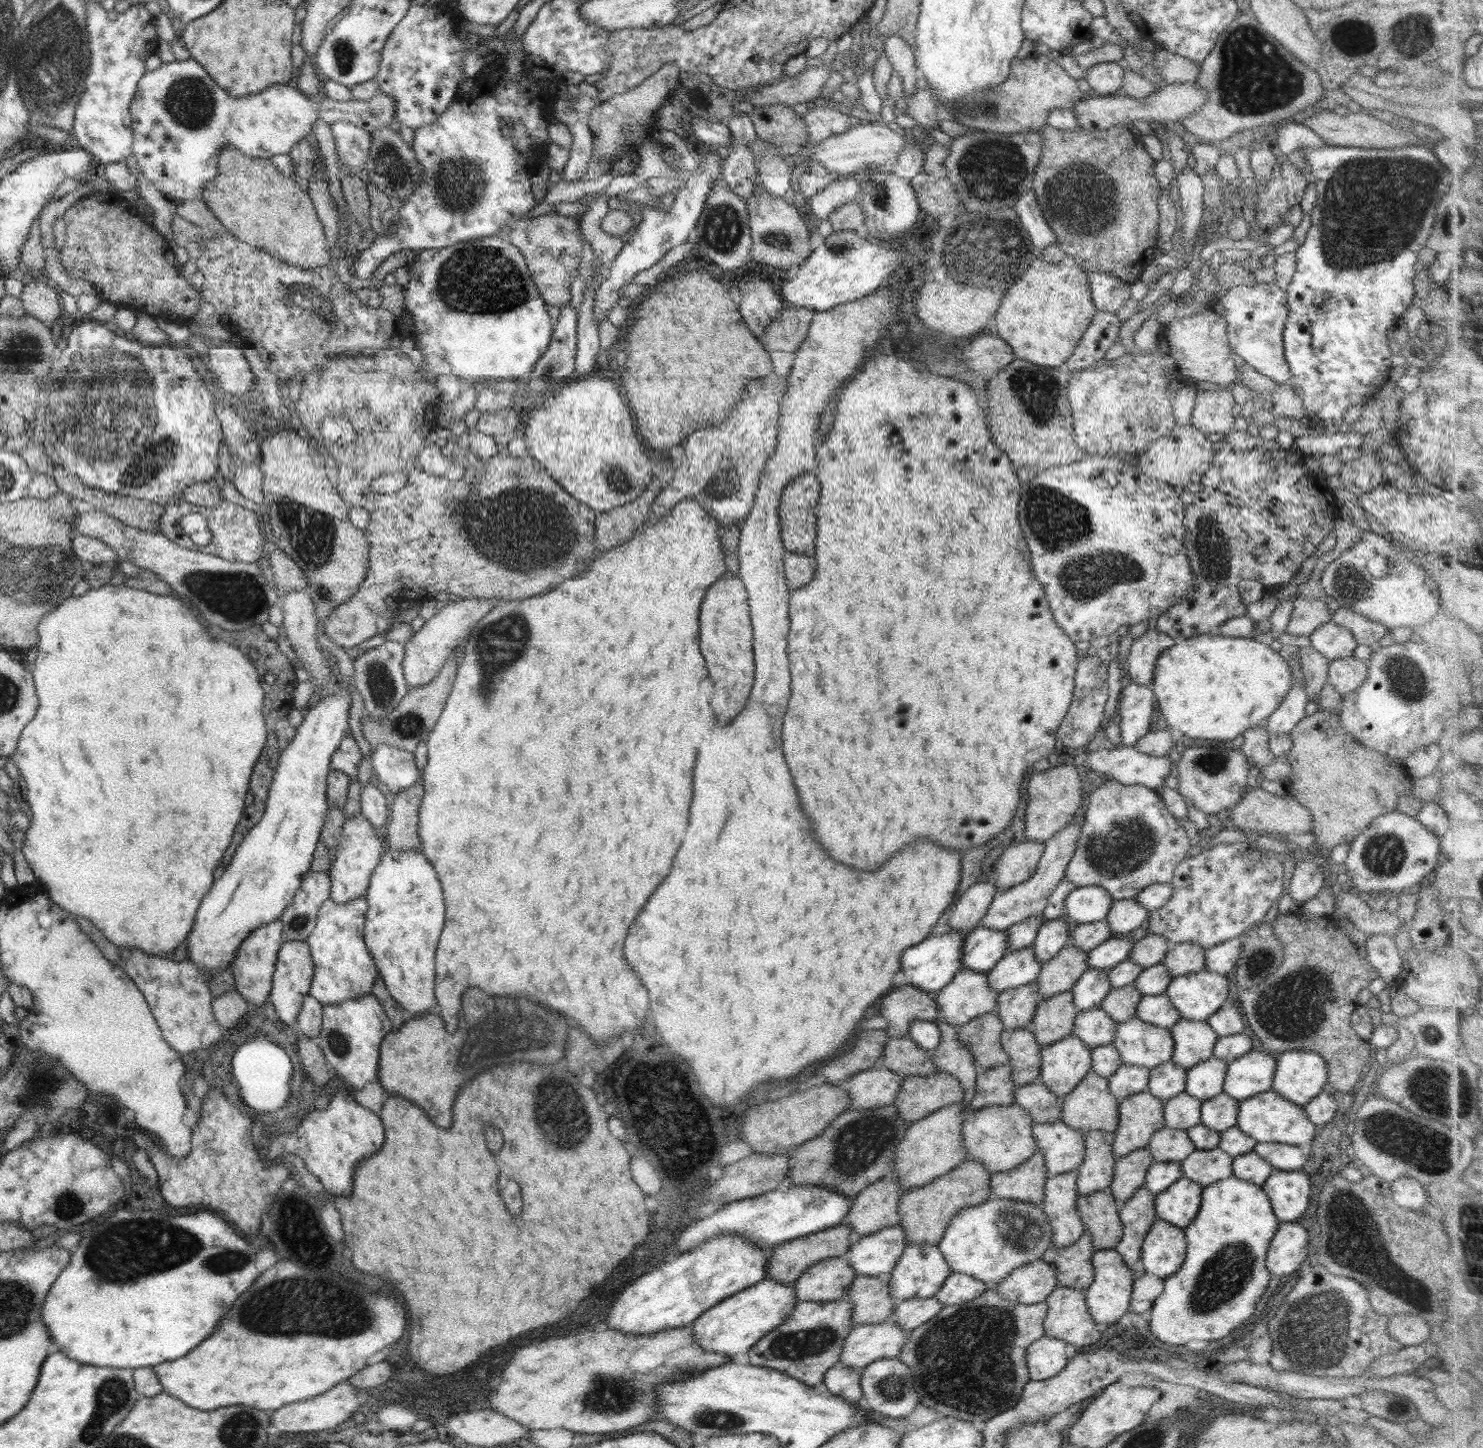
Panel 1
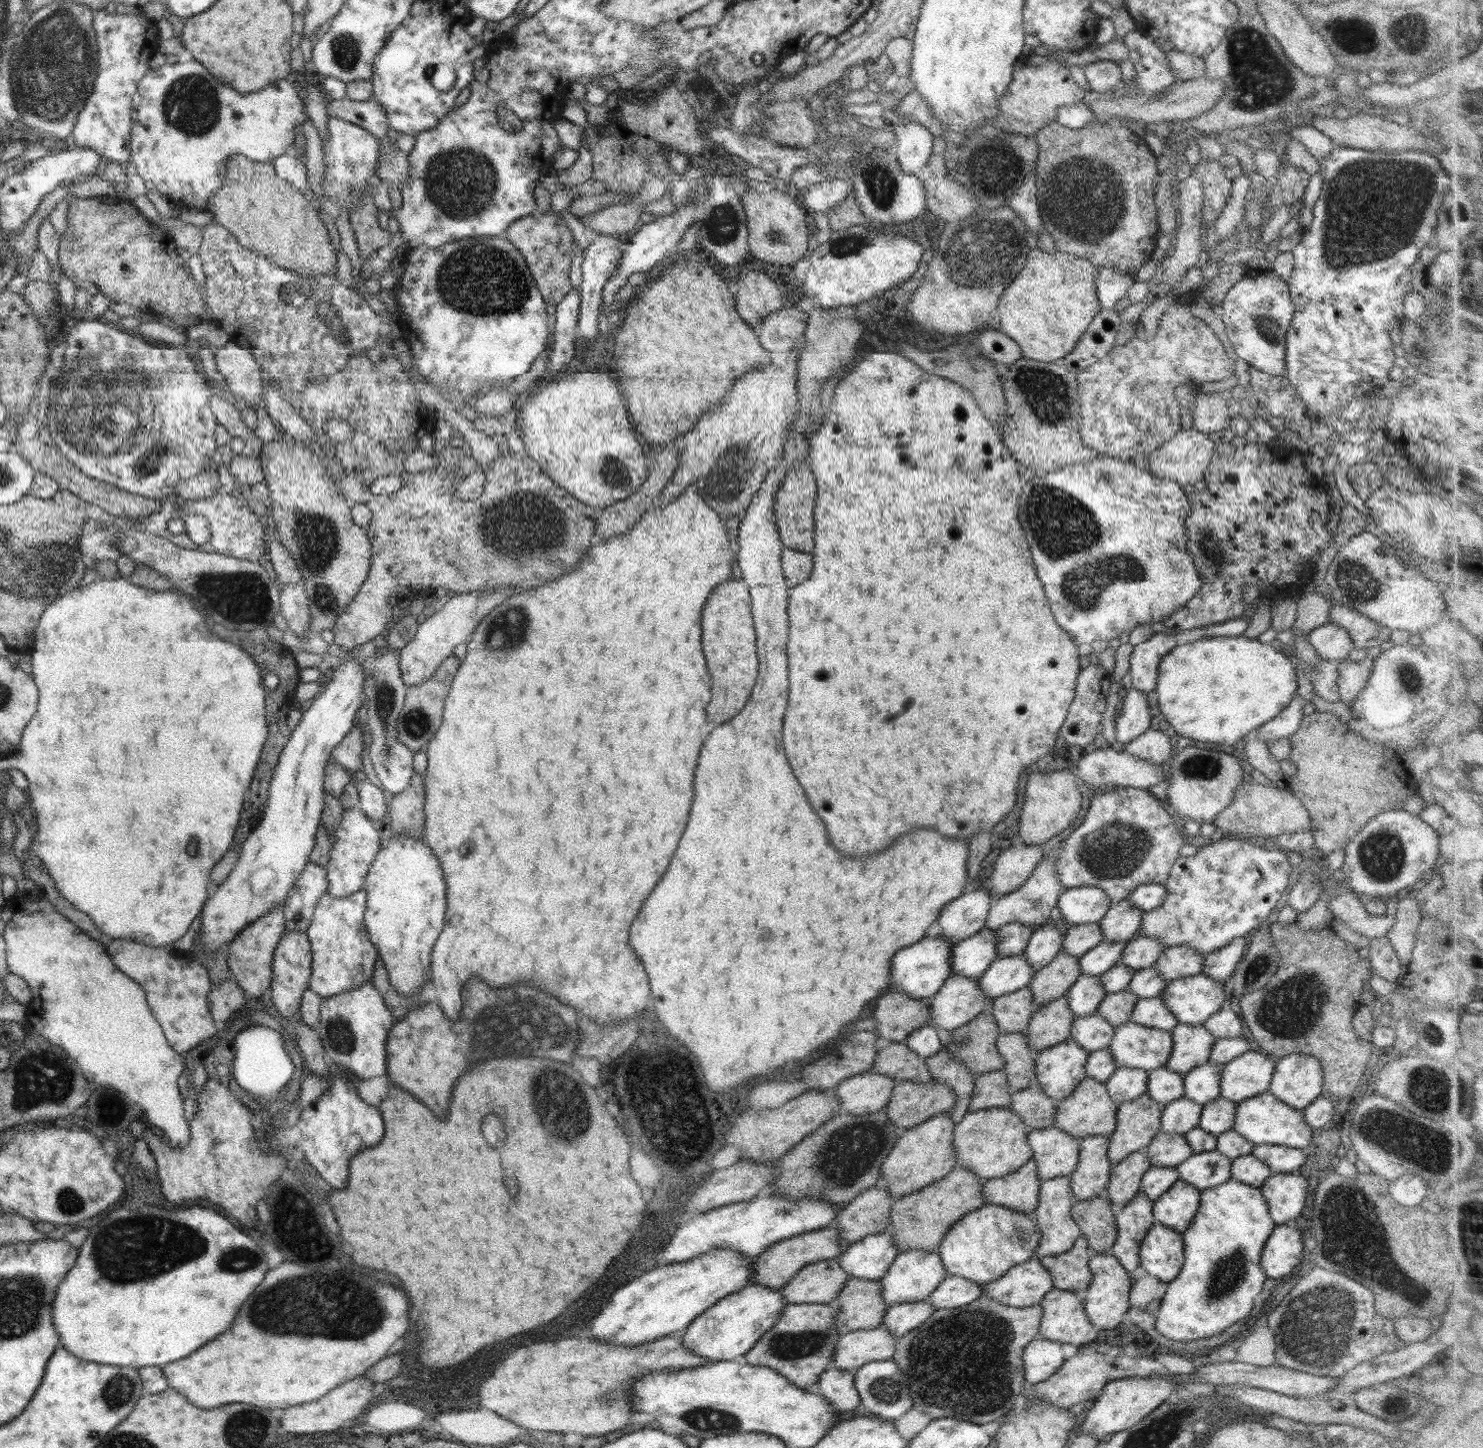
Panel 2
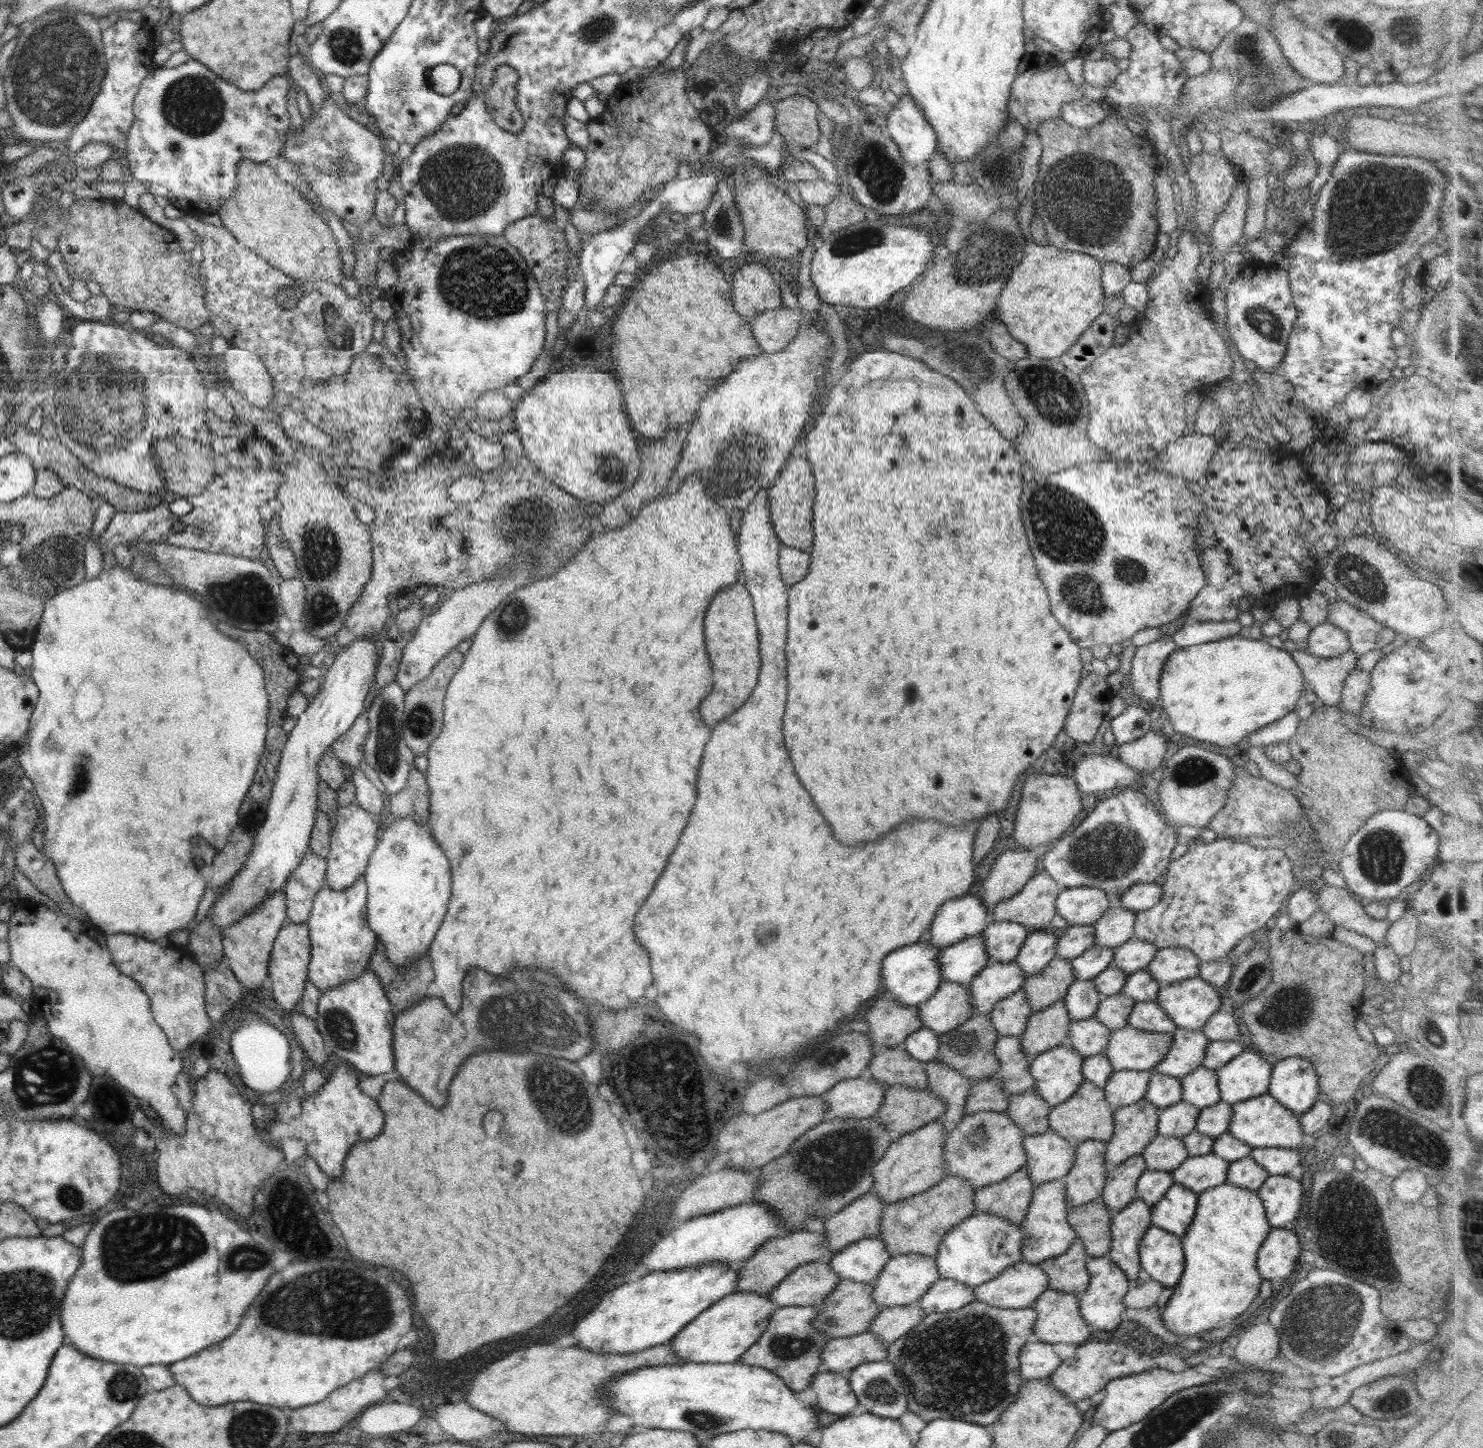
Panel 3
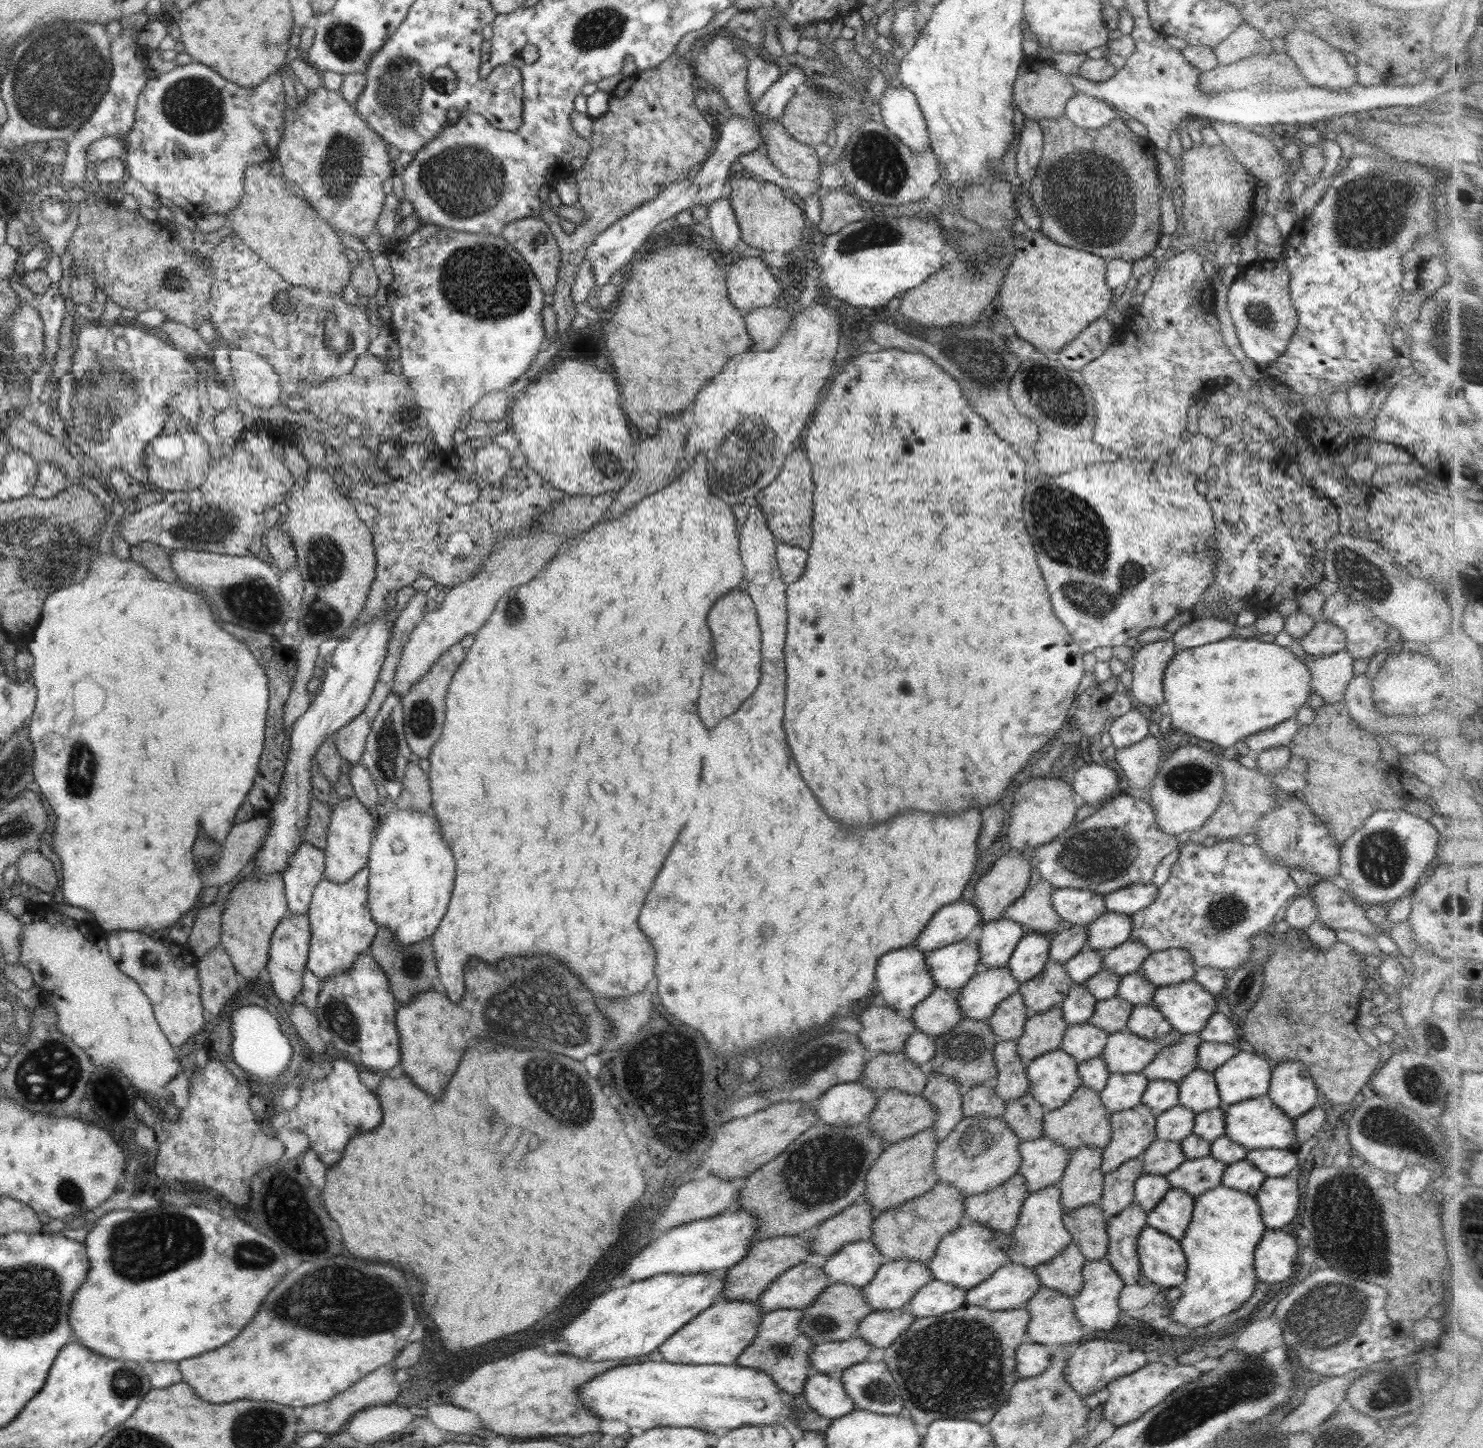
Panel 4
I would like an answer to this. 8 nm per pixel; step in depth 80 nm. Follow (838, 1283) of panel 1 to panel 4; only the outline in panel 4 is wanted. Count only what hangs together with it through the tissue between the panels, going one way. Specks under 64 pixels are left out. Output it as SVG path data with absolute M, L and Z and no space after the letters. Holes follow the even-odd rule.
M802 1261L776 1278L757 1303L764 1313L776 1309L805 1310L831 1282L823 1267Z

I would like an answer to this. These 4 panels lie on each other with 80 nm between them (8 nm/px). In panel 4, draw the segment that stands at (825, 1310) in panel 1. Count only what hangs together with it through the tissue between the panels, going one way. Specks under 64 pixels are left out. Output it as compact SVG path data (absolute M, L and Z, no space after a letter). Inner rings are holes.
M776 1309L763 1313L759 1332L737 1358L736 1364L768 1373L781 1392L789 1397L802 1394L807 1377L813 1372L811 1354L816 1345L800 1332L800 1319L805 1313L803 1309Z

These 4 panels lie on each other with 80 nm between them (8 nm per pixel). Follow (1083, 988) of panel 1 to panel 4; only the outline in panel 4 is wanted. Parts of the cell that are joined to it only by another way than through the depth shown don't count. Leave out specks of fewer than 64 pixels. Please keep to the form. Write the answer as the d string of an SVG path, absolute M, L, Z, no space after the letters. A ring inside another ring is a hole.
M1075 983L1060 1006L1068 1025L1088 1023L1093 1015L1096 998L1086 990L1084 983Z

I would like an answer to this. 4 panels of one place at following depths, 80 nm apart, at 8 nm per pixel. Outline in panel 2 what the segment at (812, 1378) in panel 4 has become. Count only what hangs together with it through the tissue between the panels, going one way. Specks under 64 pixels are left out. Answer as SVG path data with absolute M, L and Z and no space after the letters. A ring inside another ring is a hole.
M830 1366L819 1376L817 1383L820 1394L829 1400L828 1404L832 1409L836 1409L836 1412L854 1410L861 1403L855 1378L846 1371Z

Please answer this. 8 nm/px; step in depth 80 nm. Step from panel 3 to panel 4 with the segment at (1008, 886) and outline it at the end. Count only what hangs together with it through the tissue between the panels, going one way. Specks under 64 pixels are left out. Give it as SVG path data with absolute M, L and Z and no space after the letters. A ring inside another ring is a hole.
M1006 853L996 859L990 872L984 874L975 886L972 905L980 911L982 924L1003 918L1004 909L1027 889L1032 868L1031 860L1022 854L1013 857Z

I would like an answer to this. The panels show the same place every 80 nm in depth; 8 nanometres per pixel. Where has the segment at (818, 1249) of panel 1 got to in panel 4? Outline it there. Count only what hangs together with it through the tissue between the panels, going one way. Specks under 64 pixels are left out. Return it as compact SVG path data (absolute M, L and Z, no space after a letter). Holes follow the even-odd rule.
M777 1236L762 1240L754 1240L753 1245L748 1249L747 1255L738 1263L729 1268L725 1275L725 1285L721 1296L734 1300L757 1301L761 1294L789 1268L805 1261L811 1252L808 1242L810 1236Z

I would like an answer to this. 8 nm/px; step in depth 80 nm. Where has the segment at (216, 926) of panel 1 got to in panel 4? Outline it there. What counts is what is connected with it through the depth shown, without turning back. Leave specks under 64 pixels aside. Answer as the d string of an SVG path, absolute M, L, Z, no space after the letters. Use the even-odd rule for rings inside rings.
M389 607L389 610L387 610L387 612L383 612L382 616L377 616L368 624L361 624L360 626L357 626L356 628L350 630L350 633L340 640L338 646L332 653L332 659L330 660L330 663L327 663L323 667L324 673L322 674L321 678L320 692L314 697L314 700L311 701L311 703L308 705L306 712L302 714L302 716L299 716L296 719L296 722L293 724L294 726L292 726L292 734L290 734L289 749L287 752L287 759L285 760L283 775L281 776L279 791L277 792L273 805L267 811L267 817L270 819L270 828L268 829L268 832L264 837L262 846L259 848L259 851L255 854L253 858L255 859L255 870L259 870L259 872L265 872L265 874L271 874L271 872L282 872L283 874L283 871L288 866L291 856L295 853L295 850L298 850L298 847L302 844L302 841L305 840L305 838L303 837L303 832L305 831L305 828L307 827L309 821L308 814L310 812L311 799L313 798L313 794L311 791L311 758L315 756L315 754L319 751L320 745L323 742L326 742L327 738L330 738L331 736L335 735L338 731L340 731L340 729L344 729L344 727L346 727L346 725L349 722L352 722L352 720L354 720L356 716L358 716L364 710L364 707L368 704L371 694L373 693L376 681L378 680L379 672L381 671L382 665L384 664L384 659L386 658L387 653L387 646L388 643L391 641L391 636L393 633L393 625L388 625L386 623L388 622L388 613L390 611L391 608Z

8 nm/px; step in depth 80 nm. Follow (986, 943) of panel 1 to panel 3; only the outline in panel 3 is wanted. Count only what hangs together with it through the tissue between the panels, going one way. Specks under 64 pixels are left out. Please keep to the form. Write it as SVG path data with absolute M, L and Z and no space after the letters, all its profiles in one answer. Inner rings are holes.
M972 936L939 949L936 958L942 981L968 986L988 963L984 937Z

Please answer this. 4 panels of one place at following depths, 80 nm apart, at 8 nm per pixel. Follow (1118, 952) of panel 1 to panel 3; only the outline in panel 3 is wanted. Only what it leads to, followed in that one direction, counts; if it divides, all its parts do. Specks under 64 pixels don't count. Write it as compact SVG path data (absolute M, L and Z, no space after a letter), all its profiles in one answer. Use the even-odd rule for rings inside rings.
M1095 944L1069 963L1076 979L1092 981L1100 972L1111 967L1113 959L1114 949Z

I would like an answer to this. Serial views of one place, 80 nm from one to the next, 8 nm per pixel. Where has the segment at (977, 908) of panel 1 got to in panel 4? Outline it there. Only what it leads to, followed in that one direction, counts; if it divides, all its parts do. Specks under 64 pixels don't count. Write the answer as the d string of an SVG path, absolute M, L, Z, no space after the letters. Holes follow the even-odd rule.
M958 899L940 907L915 940L913 948L924 954L965 941L976 926L981 924L980 911L971 902Z

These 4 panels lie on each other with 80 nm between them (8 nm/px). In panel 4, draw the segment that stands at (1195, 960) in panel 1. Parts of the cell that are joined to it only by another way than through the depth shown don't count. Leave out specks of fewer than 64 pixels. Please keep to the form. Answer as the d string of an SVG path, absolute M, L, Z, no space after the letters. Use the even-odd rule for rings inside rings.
M1178 948L1160 950L1148 955L1140 972L1157 987L1193 980L1196 967L1190 954Z

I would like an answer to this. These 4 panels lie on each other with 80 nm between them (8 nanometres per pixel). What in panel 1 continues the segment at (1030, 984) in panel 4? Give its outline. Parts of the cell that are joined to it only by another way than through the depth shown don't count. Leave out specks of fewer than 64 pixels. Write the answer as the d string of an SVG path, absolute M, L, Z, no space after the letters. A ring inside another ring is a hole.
M1072 943L1042 964L1036 980L1040 1000L1071 991L1080 975L1088 969L1088 953L1078 952Z

